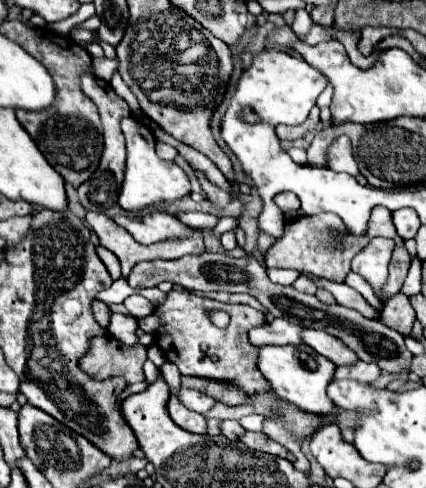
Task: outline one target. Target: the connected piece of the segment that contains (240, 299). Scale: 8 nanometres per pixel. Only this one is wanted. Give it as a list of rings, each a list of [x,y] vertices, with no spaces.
[[[201,292],[201,294],[215,298],[215,300],[221,300],[221,302],[227,302],[227,304],[251,304],[253,308],[261,310],[263,314],[267,312],[267,308],[257,298],[253,298],[249,294],[229,294],[229,292]]]

